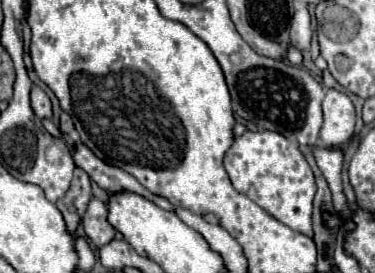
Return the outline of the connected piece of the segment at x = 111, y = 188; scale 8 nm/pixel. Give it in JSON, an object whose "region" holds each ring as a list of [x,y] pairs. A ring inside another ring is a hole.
{"region":[[[81,142],[79,144],[73,144],[71,156],[73,156],[75,166],[83,168],[91,176],[91,180],[95,180],[107,194],[113,194],[117,190],[129,190],[129,192],[135,192],[135,194],[139,194],[143,198],[153,200],[157,206],[161,206],[165,210],[173,210],[173,206],[165,198],[151,194],[145,186],[141,186],[125,170],[121,170],[117,166],[111,166],[111,164],[103,162],[101,158],[97,158],[85,144],[81,144]]]}

